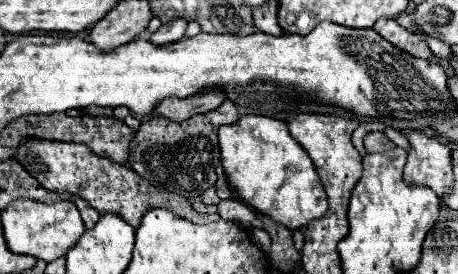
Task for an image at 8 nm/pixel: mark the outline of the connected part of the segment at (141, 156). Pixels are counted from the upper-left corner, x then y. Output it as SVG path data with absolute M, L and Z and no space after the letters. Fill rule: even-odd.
M224 101L218 109L210 113L200 113L182 123L166 121L162 117L144 121L136 131L134 141L130 143L130 167L150 185L170 193L178 193L188 201L194 201L206 189L214 187L218 179L216 175L216 165L220 163L218 129L222 125L232 125L234 121L238 121L238 117L240 115L234 103Z

